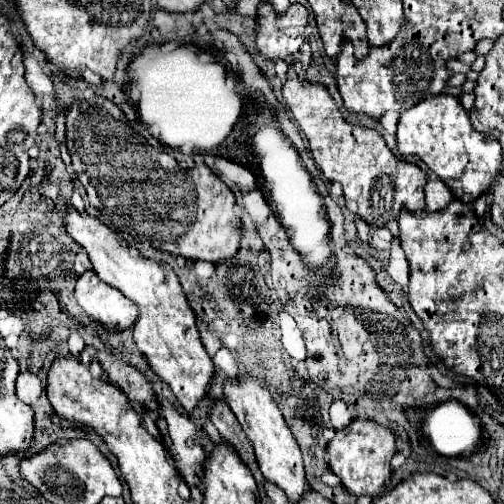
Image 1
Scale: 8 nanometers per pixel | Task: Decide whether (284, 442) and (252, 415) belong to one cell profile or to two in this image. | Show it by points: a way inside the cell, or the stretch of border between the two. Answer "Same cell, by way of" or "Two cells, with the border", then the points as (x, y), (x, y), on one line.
Same cell, by way of (280, 443)

